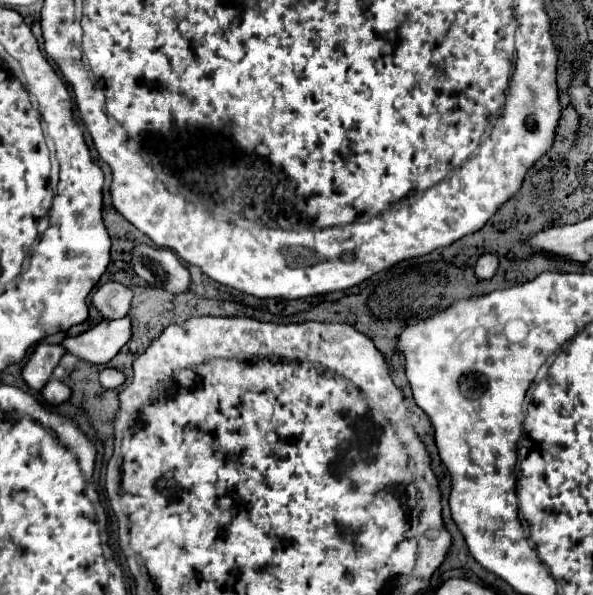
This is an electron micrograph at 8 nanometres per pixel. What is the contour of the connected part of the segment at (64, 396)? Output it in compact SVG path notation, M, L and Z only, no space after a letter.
M49 380L45 384L45 388L41 390L41 394L43 394L43 400L47 404L59 406L59 404L63 404L63 402L67 402L71 398L71 388L61 380Z

